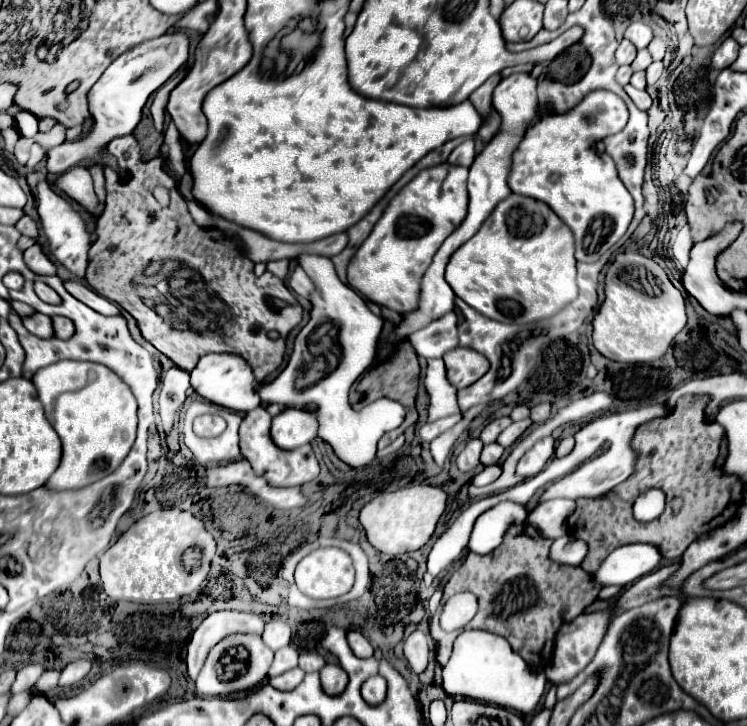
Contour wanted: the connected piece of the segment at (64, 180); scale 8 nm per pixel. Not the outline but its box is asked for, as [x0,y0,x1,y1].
[55,166,100,215]

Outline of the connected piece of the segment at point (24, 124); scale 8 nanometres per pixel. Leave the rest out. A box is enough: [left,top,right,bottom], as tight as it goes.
[15,110,37,138]

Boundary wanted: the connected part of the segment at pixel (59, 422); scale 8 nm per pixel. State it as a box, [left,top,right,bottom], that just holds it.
[33,360,137,490]

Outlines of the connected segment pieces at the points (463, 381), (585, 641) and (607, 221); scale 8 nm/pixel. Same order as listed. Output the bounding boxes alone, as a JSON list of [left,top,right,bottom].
[[443,346,489,390],[545,608,615,684],[509,90,633,262]]

